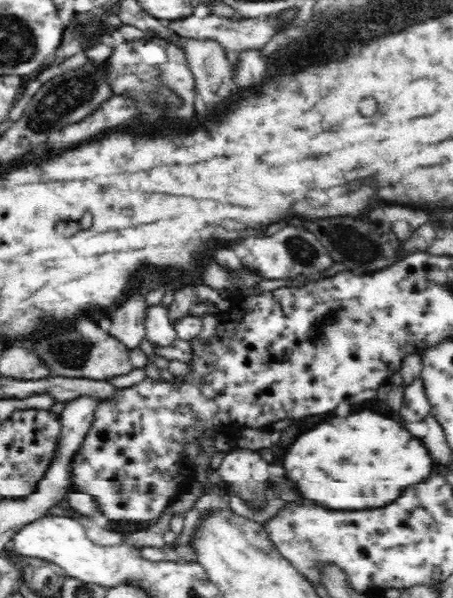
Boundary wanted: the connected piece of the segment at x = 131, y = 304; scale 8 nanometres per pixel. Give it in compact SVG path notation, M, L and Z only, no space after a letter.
M141 285L138 293L129 300L123 301L118 309L111 313L111 329L109 334L120 341L128 350L138 348L145 335L145 316L147 308L145 298L150 291L150 285Z

